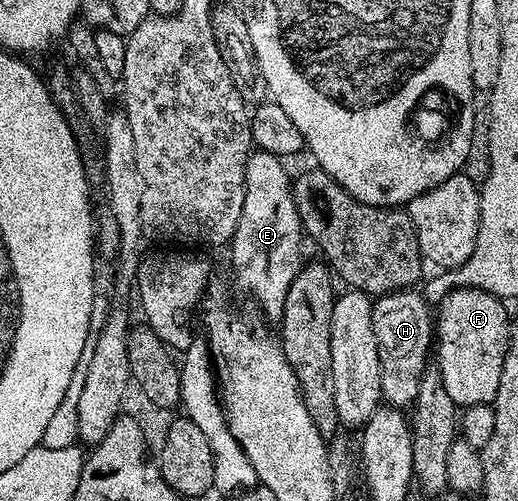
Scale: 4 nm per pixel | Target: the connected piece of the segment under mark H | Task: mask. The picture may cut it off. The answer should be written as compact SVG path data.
M409 288L379 295L372 306L371 324L378 343L379 374L382 376L380 393L387 405L397 408L409 407L417 398L418 386L421 384L424 371L428 368L434 342L434 318L431 309L428 310L425 300L416 292L418 291Z

